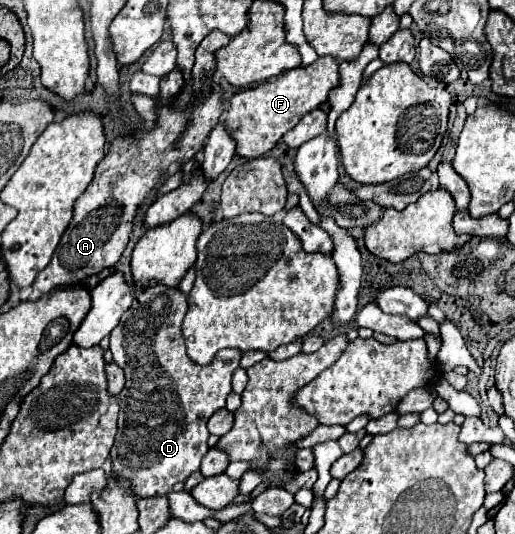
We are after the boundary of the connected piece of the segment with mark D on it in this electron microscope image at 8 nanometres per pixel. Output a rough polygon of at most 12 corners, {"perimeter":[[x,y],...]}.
{"perimeter":[[146,287],[110,333],[110,451],[134,497],[208,453],[242,351],[186,355],[186,293]]}

